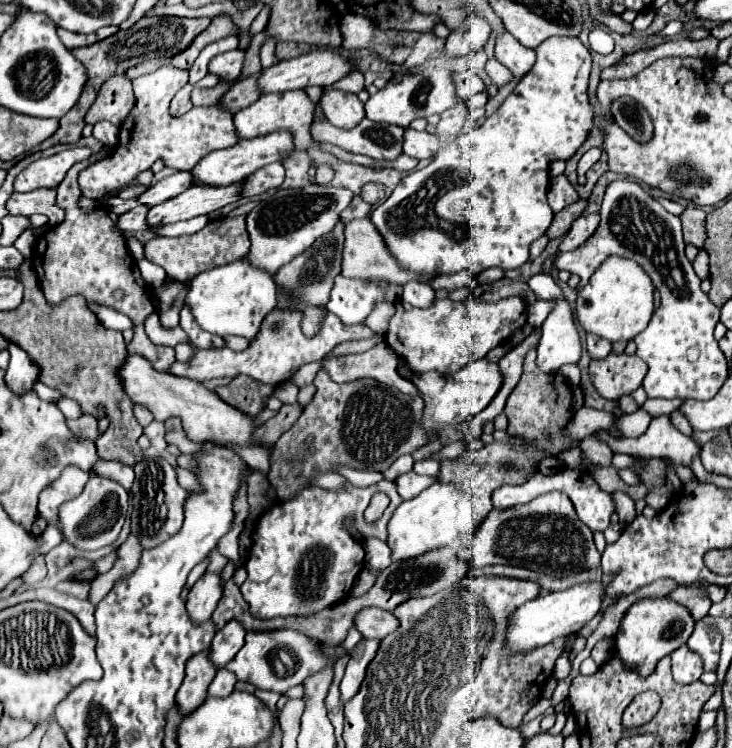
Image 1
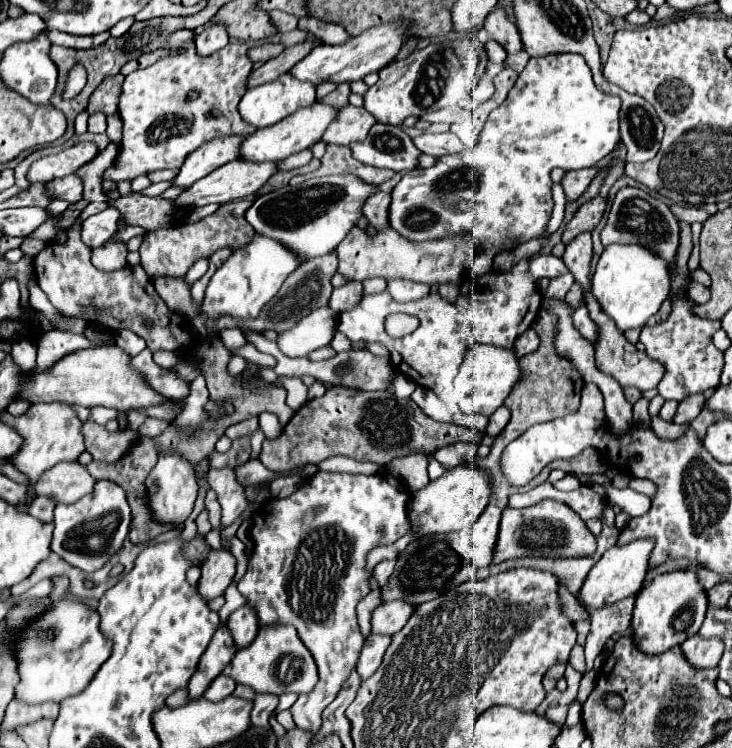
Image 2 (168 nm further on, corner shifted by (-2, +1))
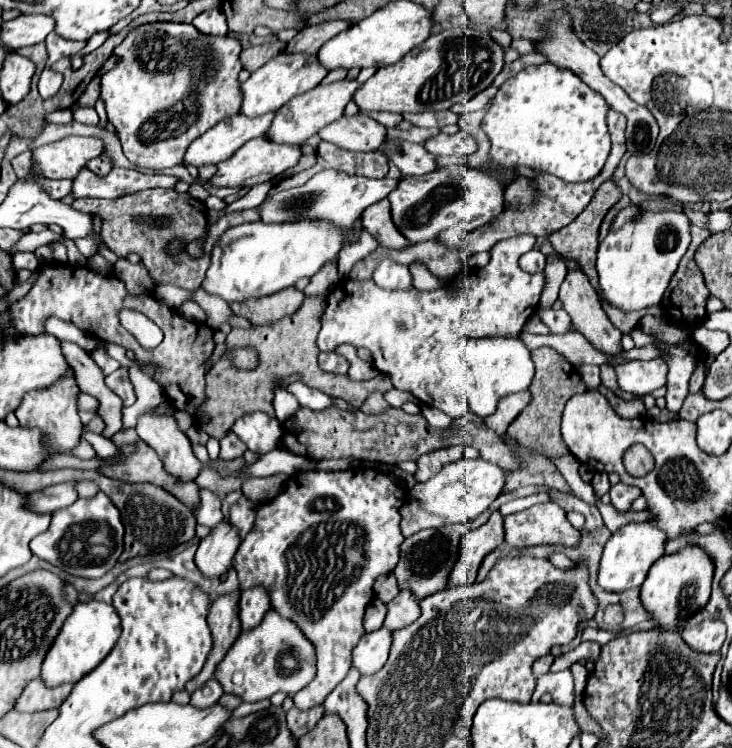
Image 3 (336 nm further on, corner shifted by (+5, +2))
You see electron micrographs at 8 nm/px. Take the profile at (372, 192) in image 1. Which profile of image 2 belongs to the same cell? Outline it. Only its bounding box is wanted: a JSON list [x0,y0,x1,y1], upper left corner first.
[363,193,391,229]

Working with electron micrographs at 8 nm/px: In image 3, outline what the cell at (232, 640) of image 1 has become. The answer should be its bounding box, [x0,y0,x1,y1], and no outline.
[240,588,270,628]

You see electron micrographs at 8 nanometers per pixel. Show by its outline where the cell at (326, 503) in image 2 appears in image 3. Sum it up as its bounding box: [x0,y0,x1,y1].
[234,466,404,710]

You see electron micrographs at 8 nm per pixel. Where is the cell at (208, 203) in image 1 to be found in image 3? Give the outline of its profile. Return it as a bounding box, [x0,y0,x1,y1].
[212,136,302,188]

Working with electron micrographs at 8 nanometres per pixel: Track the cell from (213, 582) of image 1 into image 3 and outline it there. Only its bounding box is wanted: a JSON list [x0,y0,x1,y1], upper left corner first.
[196,520,238,578]

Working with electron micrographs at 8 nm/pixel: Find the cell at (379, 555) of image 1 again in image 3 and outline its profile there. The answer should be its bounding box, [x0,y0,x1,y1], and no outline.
[374,574,400,604]

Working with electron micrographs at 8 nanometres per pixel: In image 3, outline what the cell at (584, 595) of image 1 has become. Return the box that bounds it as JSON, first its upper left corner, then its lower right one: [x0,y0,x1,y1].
[598,522,666,592]

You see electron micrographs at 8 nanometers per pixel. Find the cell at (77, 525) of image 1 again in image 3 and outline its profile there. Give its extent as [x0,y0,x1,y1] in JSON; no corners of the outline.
[30,492,124,578]

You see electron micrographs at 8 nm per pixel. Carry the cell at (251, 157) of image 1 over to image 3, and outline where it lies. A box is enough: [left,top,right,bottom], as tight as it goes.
[266,78,360,144]

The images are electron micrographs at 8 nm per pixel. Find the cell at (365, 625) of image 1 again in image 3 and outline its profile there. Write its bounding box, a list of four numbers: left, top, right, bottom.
[384,590,420,630]

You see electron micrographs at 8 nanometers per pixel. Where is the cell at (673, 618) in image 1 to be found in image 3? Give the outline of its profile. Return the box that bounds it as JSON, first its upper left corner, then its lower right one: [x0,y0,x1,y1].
[640,546,714,630]

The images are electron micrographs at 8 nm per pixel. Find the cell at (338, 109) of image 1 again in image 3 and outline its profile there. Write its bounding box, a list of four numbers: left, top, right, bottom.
[318,112,386,152]

